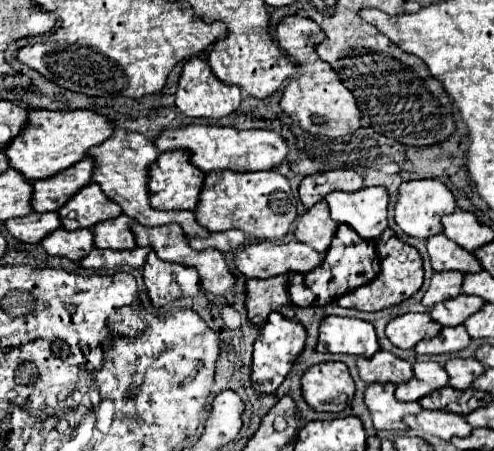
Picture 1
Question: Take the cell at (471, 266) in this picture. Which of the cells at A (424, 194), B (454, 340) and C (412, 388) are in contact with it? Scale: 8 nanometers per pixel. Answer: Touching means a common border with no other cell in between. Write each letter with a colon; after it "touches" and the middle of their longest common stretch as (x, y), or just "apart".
A: touches (434, 234)
B: apart
C: apart

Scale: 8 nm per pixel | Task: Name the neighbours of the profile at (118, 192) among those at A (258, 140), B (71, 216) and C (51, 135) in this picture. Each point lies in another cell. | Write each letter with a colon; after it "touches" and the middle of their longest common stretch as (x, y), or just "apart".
A: touches (155, 146)
B: touches (109, 196)
C: touches (101, 143)

